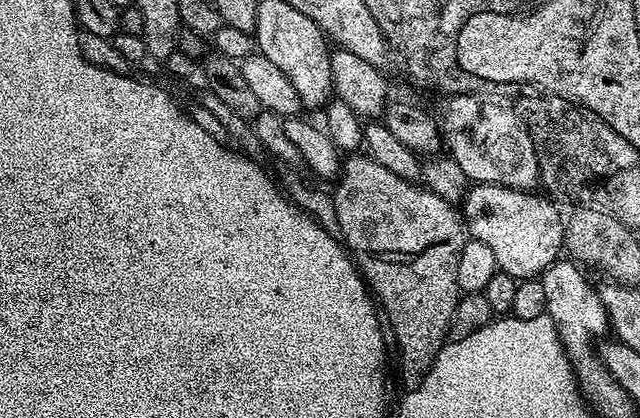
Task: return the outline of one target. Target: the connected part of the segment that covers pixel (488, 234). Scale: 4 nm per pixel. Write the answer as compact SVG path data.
M486 182L470 185L465 191L463 218L467 223L468 233L483 244L487 244L491 252L495 252L497 269L500 273L509 274L518 280L537 278L548 266L558 261L565 244L565 222L563 214L557 211L558 203L538 194L528 190L516 190L510 186L492 186Z

